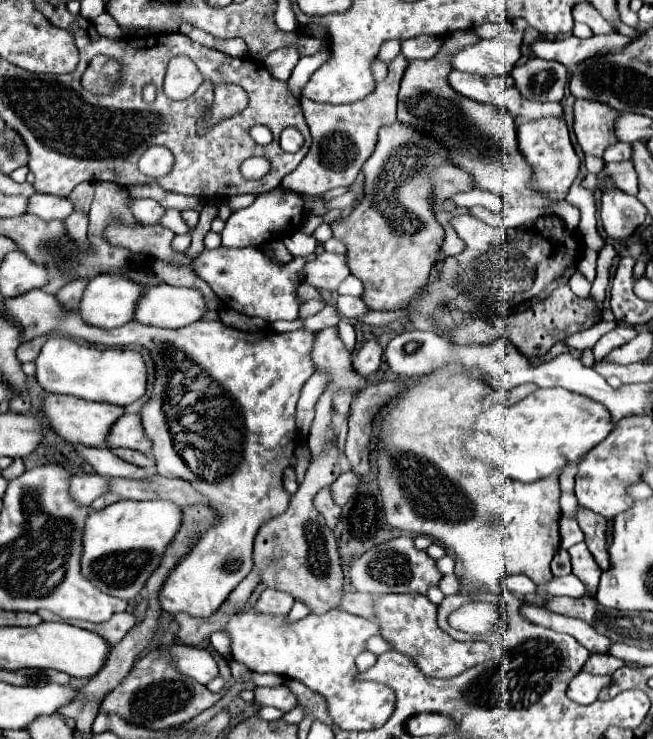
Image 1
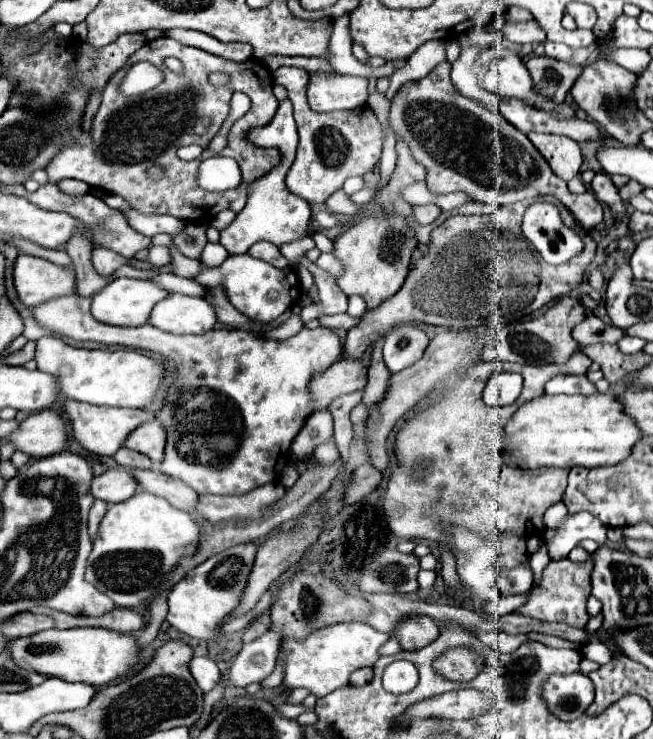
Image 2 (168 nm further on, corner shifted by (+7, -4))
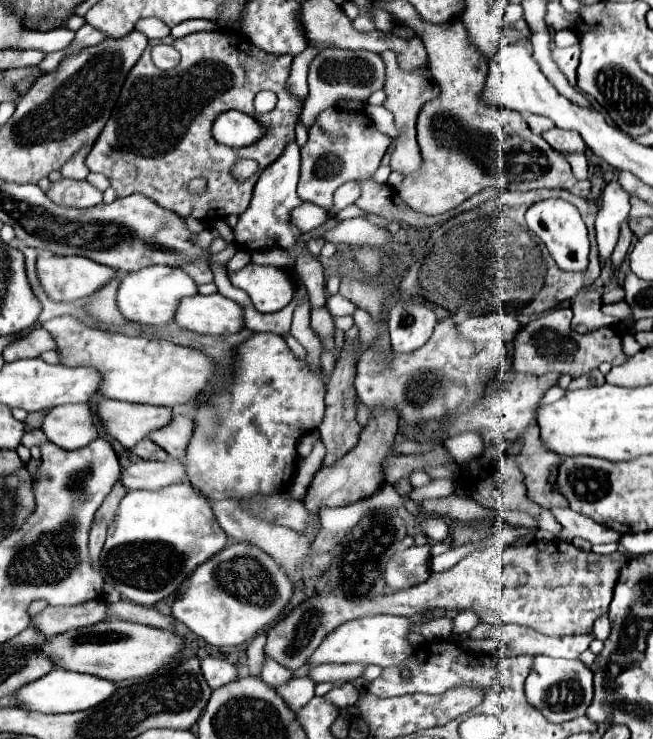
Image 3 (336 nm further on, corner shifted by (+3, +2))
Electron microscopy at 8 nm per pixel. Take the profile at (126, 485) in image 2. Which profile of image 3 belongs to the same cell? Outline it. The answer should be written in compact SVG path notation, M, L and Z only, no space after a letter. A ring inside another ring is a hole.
M169 459L169 461L137 461L123 469L121 483L127 489L163 489L171 483L181 483L187 479L185 461Z

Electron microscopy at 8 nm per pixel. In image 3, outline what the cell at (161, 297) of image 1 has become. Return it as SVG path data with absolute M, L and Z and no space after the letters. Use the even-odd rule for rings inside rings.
M221 293L183 299L175 323L203 335L233 335L245 327L243 307Z

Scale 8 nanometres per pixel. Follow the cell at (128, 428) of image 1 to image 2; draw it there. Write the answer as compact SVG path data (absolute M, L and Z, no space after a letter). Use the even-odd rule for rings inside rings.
M149 421L149 423L139 425L135 431L131 431L123 445L127 449L147 455L153 461L153 465L157 467L163 459L163 443L165 443L163 425L159 421Z

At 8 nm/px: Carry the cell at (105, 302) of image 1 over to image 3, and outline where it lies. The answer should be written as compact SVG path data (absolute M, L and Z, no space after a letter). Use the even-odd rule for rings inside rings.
M151 265L141 269L139 273L129 273L123 277L117 293L117 305L125 319L141 323L141 325L167 325L175 321L177 305L183 297L197 295L197 283L177 267L167 265Z

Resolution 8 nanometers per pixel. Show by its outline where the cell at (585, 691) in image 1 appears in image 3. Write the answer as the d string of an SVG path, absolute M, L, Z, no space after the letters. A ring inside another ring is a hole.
M537 655L533 659L531 671L525 679L525 697L529 705L539 709L549 721L563 723L585 715L587 705L593 697L593 673L579 659L553 659L547 655ZM555 715L555 717L553 717Z

